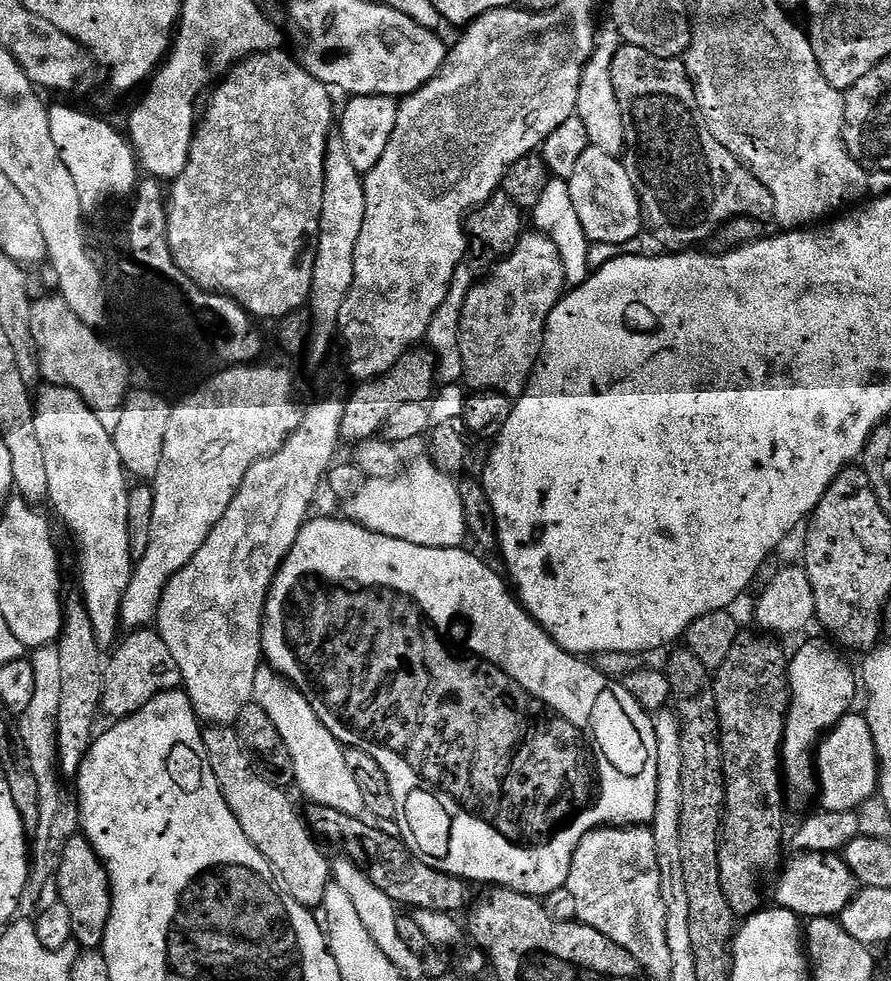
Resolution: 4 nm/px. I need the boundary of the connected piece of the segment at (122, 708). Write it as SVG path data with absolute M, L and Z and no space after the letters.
M138 628L113 649L113 656L105 663L101 681L101 709L119 720L135 714L154 696L165 690L179 689L182 676L170 666L168 650L157 631Z

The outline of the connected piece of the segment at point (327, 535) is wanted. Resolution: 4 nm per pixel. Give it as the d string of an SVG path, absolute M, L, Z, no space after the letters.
M312 518L307 521L298 534L297 540L288 552L287 558L272 582L272 587L268 591L268 597L264 604L263 655L266 657L267 663L283 679L289 681L293 688L300 689L301 694L310 702L316 717L326 726L326 730L330 730L330 734L336 732L336 735L334 735L336 740L339 740L343 745L345 745L346 741L352 740L348 746L349 748L357 748L359 744L364 744L363 751L365 748L372 748L372 752L376 752L374 762L378 762L378 766L384 764L383 768L388 768L385 778L392 776L390 788L396 788L394 800L400 800L400 808L404 808L404 824L408 824L408 828L412 828L412 832L407 832L402 836L402 840L413 856L423 860L426 866L430 866L434 870L442 870L451 876L457 876L458 879L465 882L477 880L478 883L484 884L480 886L512 888L515 892L521 892L524 896L545 898L544 896L550 895L551 892L556 892L559 888L561 891L565 887L566 853L575 848L577 842L587 832L592 831L594 828L606 828L609 826L648 826L656 820L657 784L659 782L658 766L656 765L658 738L655 736L653 717L644 711L642 705L638 703L636 697L628 691L627 687L620 685L619 688L618 685L611 684L598 669L591 668L584 661L587 659L570 653L564 648L559 648L552 641L552 637L529 616L524 609L524 605L513 595L505 577L484 566L467 547L427 548L426 546L414 546L414 542L402 542L398 538L386 538L386 534L371 532L369 528L363 528L351 518L343 519L315 520L315 518Z

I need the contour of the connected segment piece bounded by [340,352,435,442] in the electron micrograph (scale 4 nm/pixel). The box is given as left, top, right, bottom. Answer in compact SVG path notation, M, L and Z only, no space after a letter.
M408 352L402 356L395 367L388 370L382 378L376 378L372 381L363 381L359 383L359 388L355 390L352 400L345 401L344 416L340 423L340 435L347 441L359 442L375 437L381 426L384 424L384 418L390 410L402 402L426 402L434 390L434 362L424 354L414 354Z

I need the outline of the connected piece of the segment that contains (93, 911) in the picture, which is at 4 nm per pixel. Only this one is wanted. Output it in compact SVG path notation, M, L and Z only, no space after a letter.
M77 834L67 840L54 882L58 886L59 903L66 906L70 914L73 941L84 950L99 949L103 945L105 924L112 908L111 880L87 837Z

